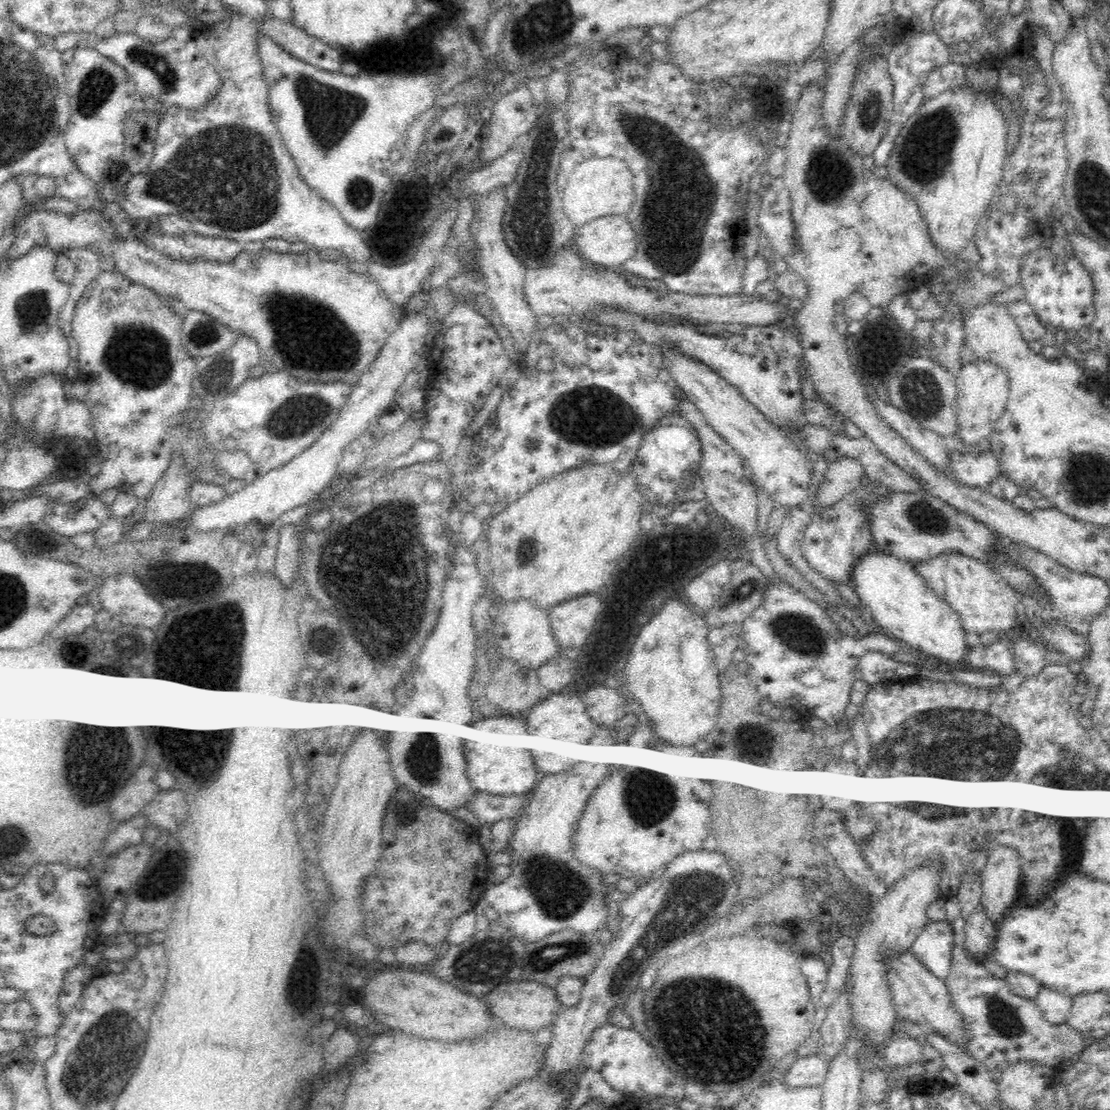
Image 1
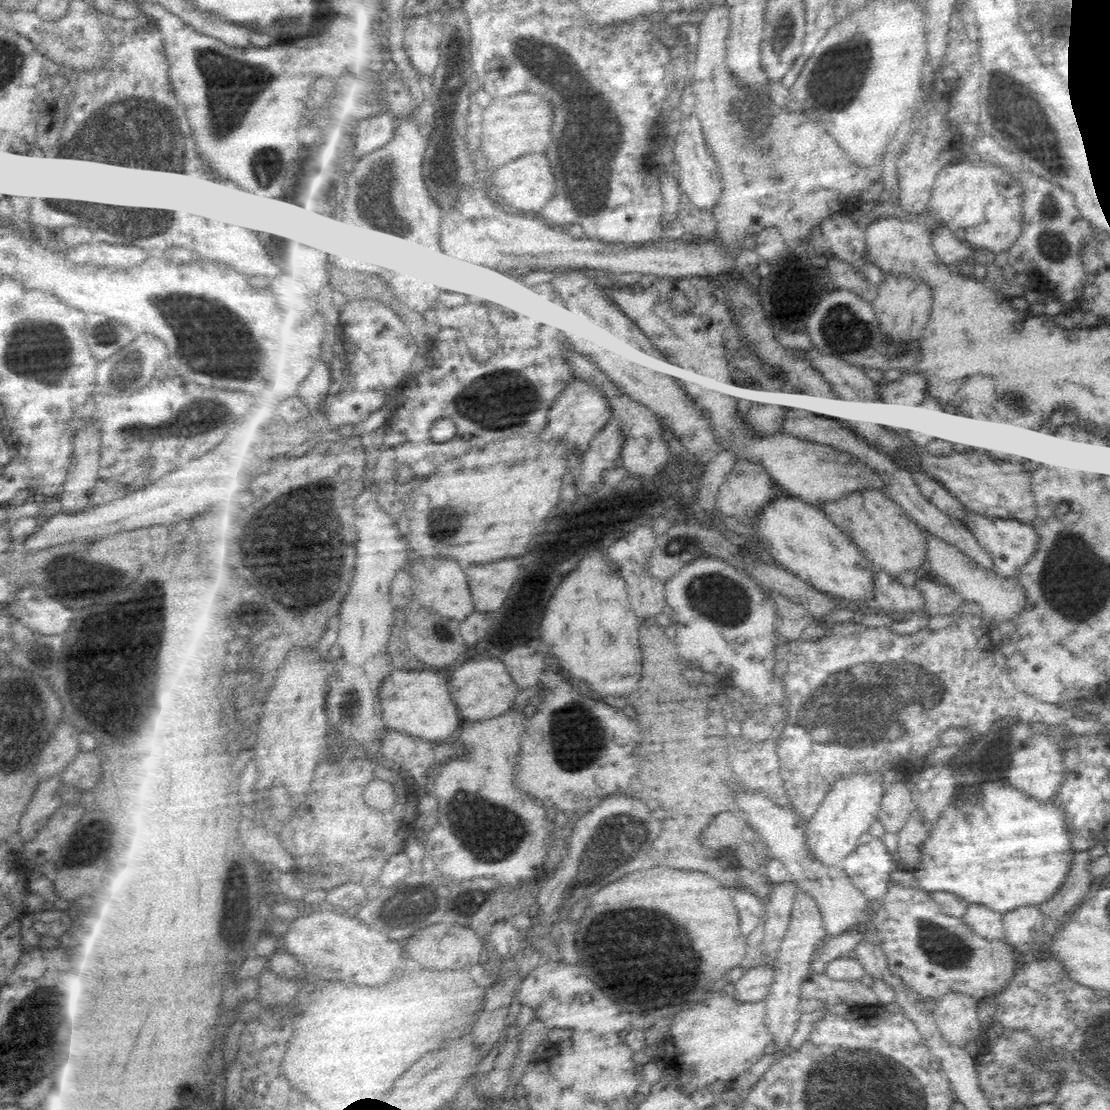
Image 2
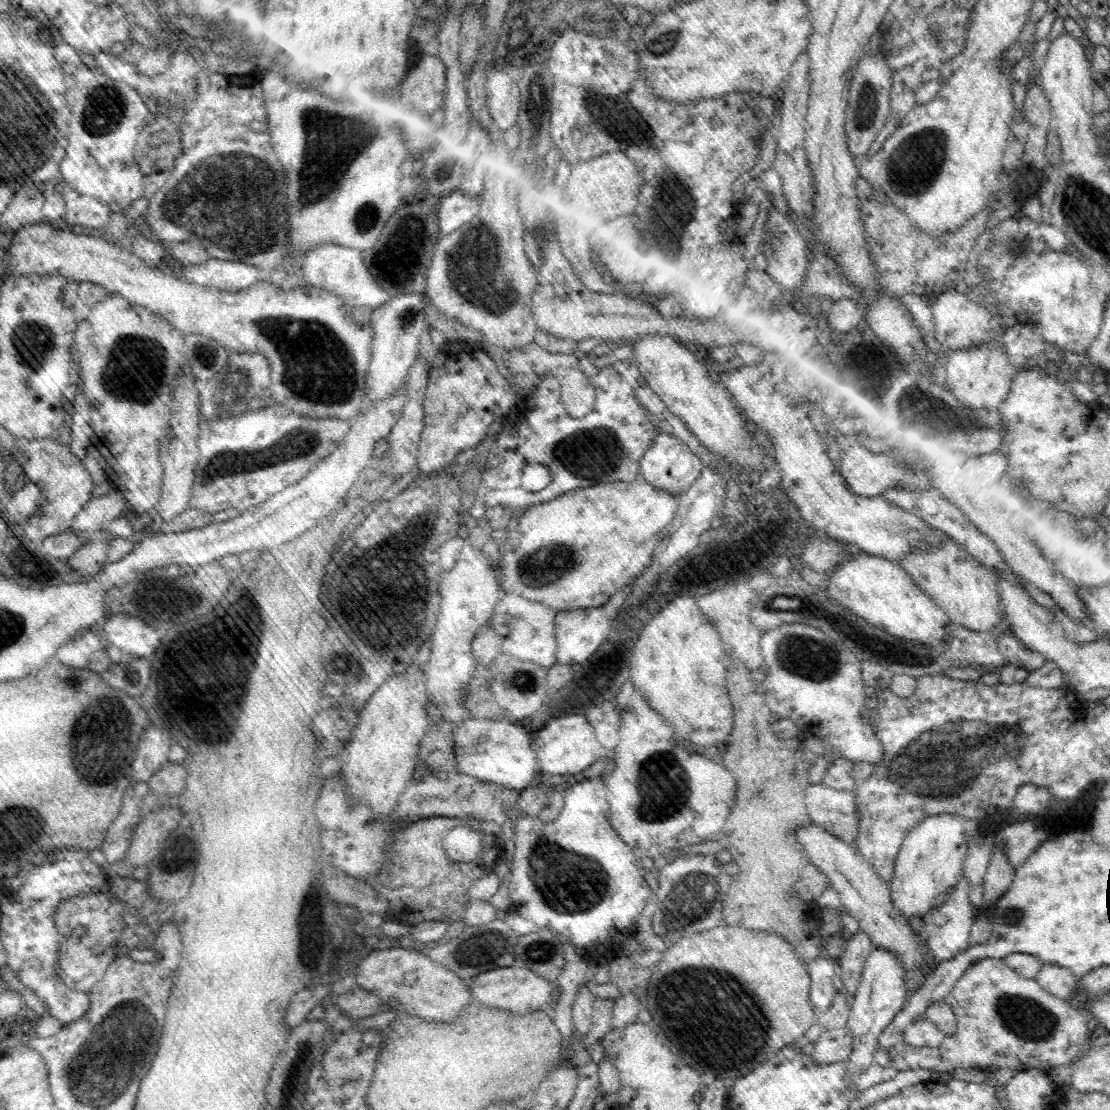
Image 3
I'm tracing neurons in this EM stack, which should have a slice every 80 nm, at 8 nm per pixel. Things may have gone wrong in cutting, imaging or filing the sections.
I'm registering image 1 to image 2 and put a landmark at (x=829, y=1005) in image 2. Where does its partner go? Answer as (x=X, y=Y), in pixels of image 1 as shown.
(x=891, y=1084)

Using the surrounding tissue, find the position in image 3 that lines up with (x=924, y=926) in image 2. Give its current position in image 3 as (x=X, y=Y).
(x=1001, y=991)

